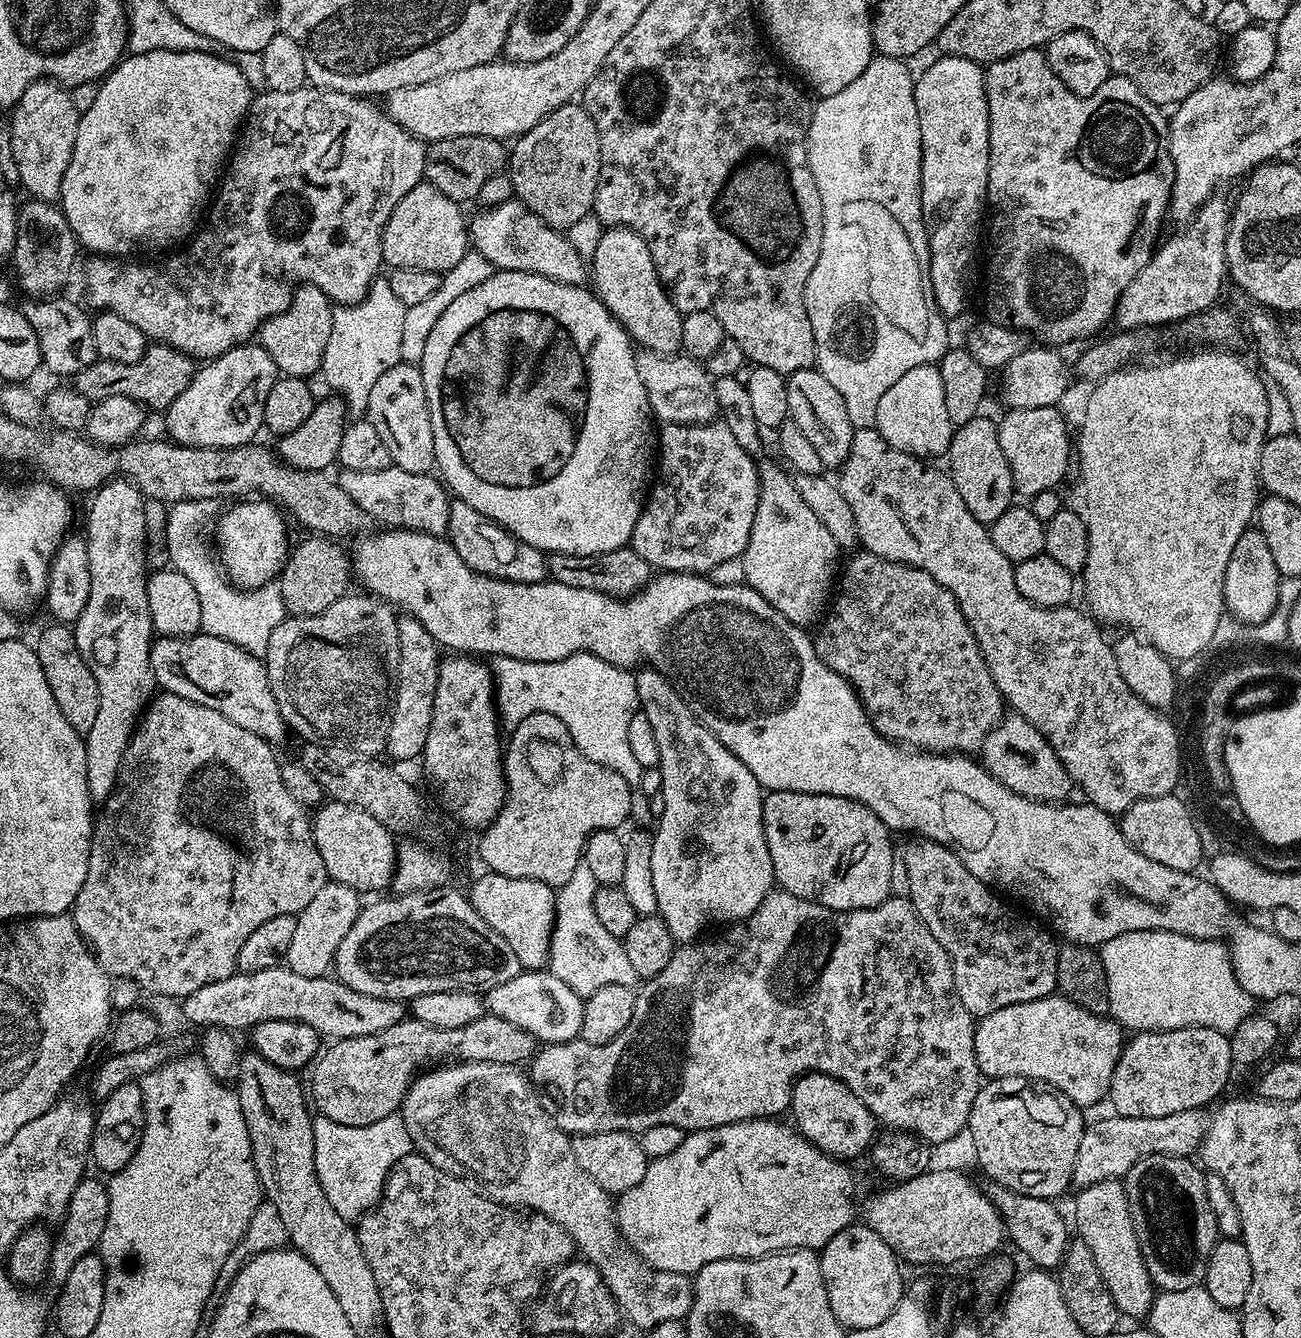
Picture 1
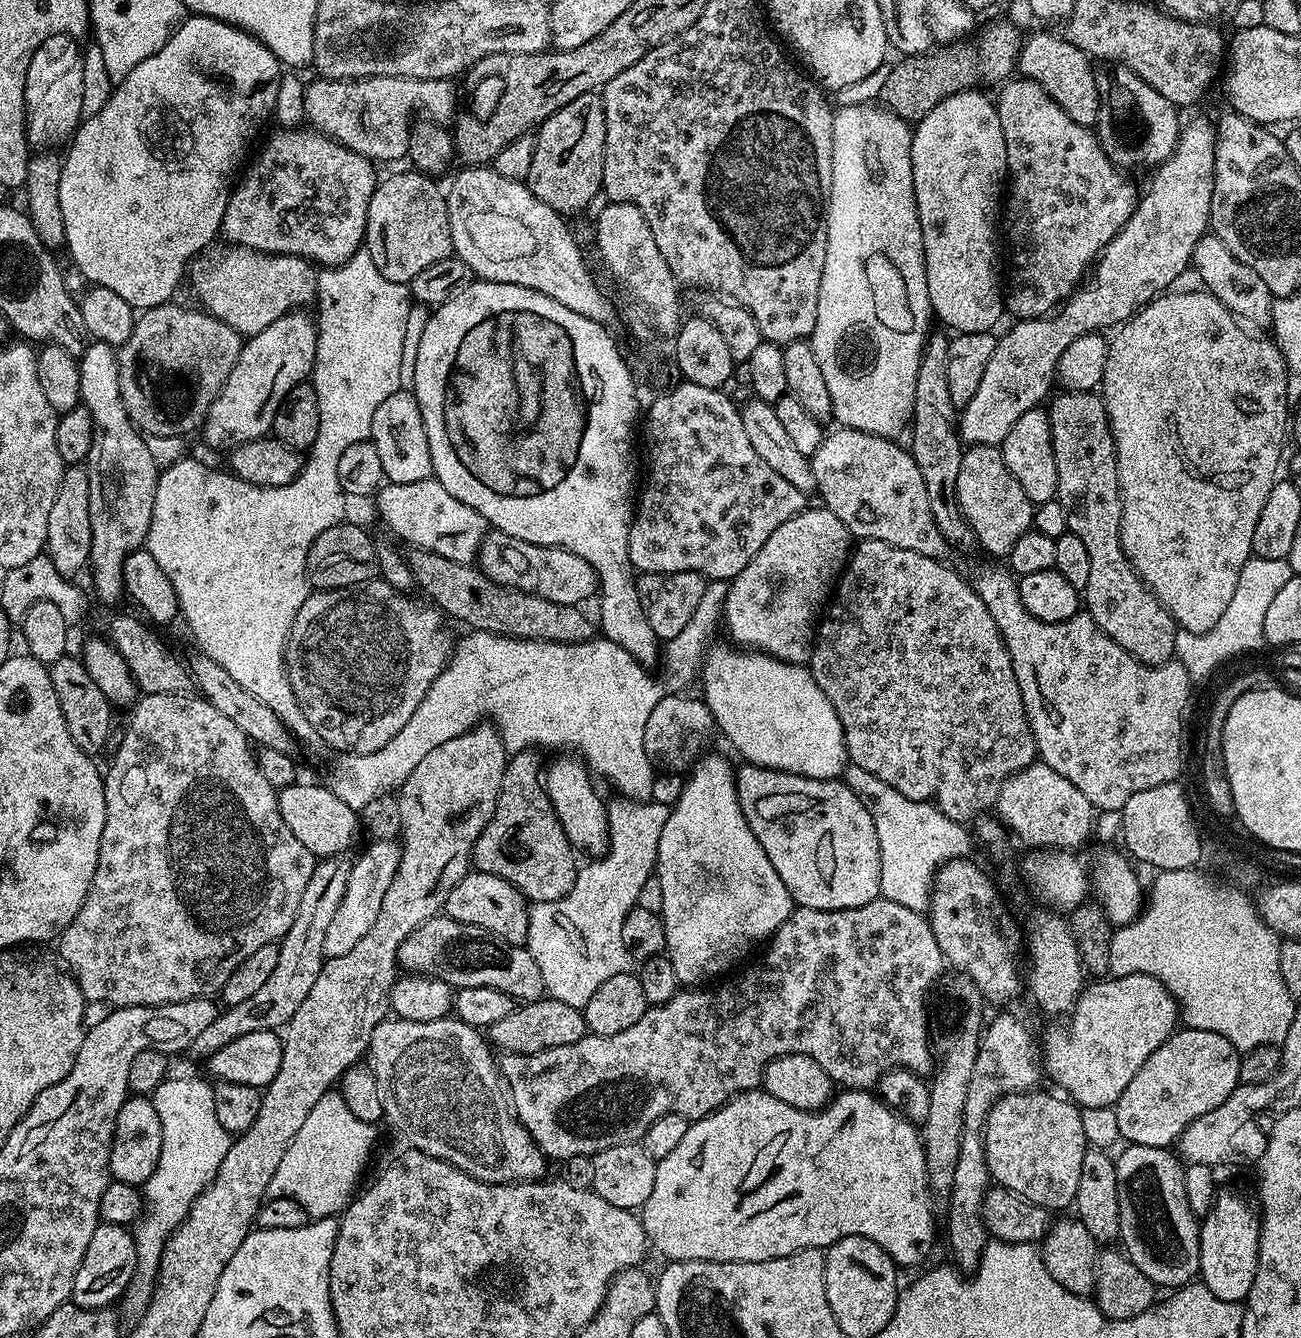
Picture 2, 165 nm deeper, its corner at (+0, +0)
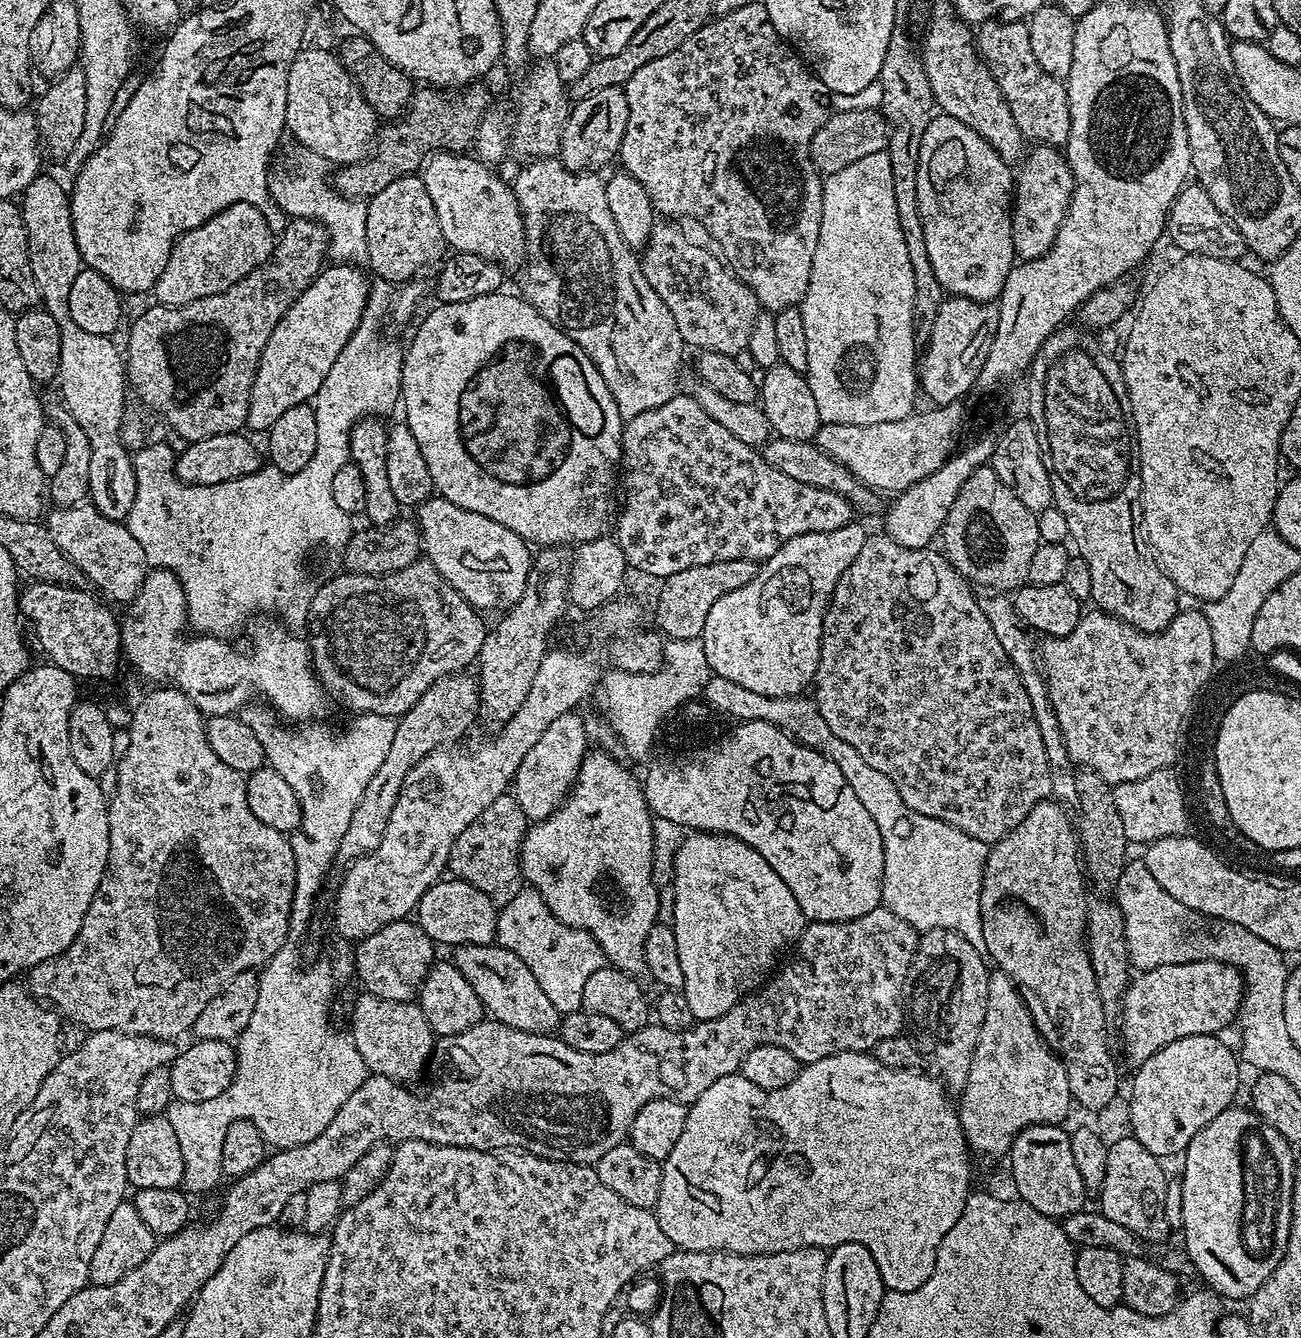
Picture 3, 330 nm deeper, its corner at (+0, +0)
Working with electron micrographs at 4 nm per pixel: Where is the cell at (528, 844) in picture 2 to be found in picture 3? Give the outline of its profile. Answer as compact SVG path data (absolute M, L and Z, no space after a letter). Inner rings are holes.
M505 794L494 798L458 838L454 838L454 846L450 846L450 858L447 871L455 879L470 882L482 894L486 894L498 906L510 902L522 890L522 873L520 870L520 843L524 841L530 822L526 814L522 814L522 806L518 806L515 795Z

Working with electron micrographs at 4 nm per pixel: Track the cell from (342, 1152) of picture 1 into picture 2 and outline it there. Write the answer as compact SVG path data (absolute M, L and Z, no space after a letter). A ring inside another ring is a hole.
M339 1090L322 1094L298 1134L288 1143L286 1154L282 1154L282 1162L278 1162L274 1178L270 1178L267 1199L289 1196L308 1218L343 1213L357 1191L356 1183L376 1144L376 1130L376 1124L362 1122L352 1113Z

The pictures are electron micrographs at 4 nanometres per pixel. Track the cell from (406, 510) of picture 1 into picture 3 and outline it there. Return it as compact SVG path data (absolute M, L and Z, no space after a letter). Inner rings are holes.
M436 494L419 505L414 520L420 529L420 542L427 563L442 574L444 581L477 610L507 610L520 601L532 569L533 549L514 530L506 530L494 518L462 510L454 502Z

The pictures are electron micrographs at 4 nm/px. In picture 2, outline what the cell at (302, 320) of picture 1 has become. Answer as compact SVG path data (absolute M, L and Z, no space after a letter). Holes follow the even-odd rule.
M233 243L224 246L228 248L216 247L205 248L191 261L192 292L200 299L199 307L203 311L230 326L241 337L258 334L287 312L303 309L315 301L317 269L305 257L256 252Z

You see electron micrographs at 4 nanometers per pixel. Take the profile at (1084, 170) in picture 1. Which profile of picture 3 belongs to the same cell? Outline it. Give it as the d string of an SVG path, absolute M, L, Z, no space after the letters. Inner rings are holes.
M1036 144L1025 155L1014 180L1012 204L1012 237L1014 250L1021 261L1037 260L1050 250L1058 230L1068 213L1076 179L1068 165L1068 157L1059 147Z

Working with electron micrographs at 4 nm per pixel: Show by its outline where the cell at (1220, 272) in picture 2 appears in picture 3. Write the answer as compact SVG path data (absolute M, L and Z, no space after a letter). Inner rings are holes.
M1196 182L1189 183L1176 195L1176 201L1172 203L1172 208L1168 211L1166 236L1167 239L1172 239L1173 246L1180 254L1209 256L1240 262L1245 259L1244 256L1248 252L1242 234L1238 234L1236 227L1224 217L1222 210L1214 206L1210 194L1206 194L1203 186Z

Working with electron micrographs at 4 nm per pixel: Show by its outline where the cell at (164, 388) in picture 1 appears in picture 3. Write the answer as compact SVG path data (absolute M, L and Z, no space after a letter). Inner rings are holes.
M292 218L287 223L284 233L281 236L279 233L278 239L275 241L271 260L267 264L263 264L261 268L256 268L250 274L246 274L246 278L234 282L234 286L230 286L225 292L195 300L180 308L169 308L167 304L153 303L152 308L146 309L127 329L129 334L126 349L127 383L133 393L136 391L140 395L140 400L146 407L153 408L181 436L181 441L191 442L202 438L214 438L214 434L240 432L247 425L248 411L250 410L250 390L254 386L254 378L258 370L258 362L262 358L262 350L266 350L266 342L270 342L270 334L274 334L274 326L278 326L278 322L286 314L286 310L290 310L290 306L306 291L310 282L314 282L316 275L325 267L324 256L326 260L329 251L328 232L324 229L323 224L319 220L311 218Z

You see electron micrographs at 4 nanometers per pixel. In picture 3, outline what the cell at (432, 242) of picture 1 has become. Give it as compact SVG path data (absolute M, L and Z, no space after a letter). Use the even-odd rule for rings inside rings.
M419 175L400 176L386 190L367 201L366 250L367 267L372 267L373 277L381 276L389 285L403 286L439 254L445 251L442 226L438 226L438 214L434 214L434 202L426 194L426 186Z

